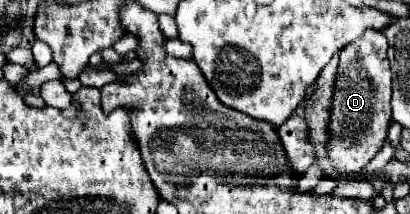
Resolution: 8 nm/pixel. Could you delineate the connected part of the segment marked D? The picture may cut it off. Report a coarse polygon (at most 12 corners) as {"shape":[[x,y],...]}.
{"shape":[[382,31],[340,51],[326,155],[358,173],[384,147],[392,73]]}

